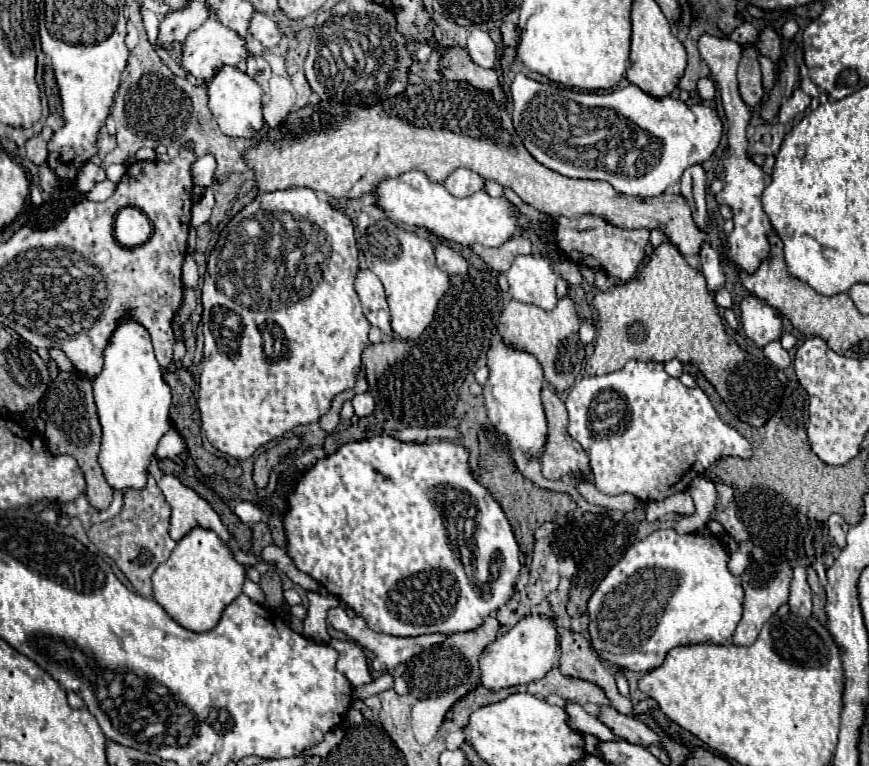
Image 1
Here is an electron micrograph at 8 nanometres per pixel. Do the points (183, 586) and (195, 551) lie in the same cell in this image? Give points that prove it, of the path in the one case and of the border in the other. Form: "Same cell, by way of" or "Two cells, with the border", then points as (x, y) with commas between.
Same cell, by way of (183, 572)

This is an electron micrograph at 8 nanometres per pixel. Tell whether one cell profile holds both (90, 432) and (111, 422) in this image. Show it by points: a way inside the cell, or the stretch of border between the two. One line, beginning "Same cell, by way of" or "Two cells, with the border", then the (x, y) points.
Two cells, with the border (91, 378), (94, 401), (97, 405), (102, 430), (98, 461), (109, 484)

